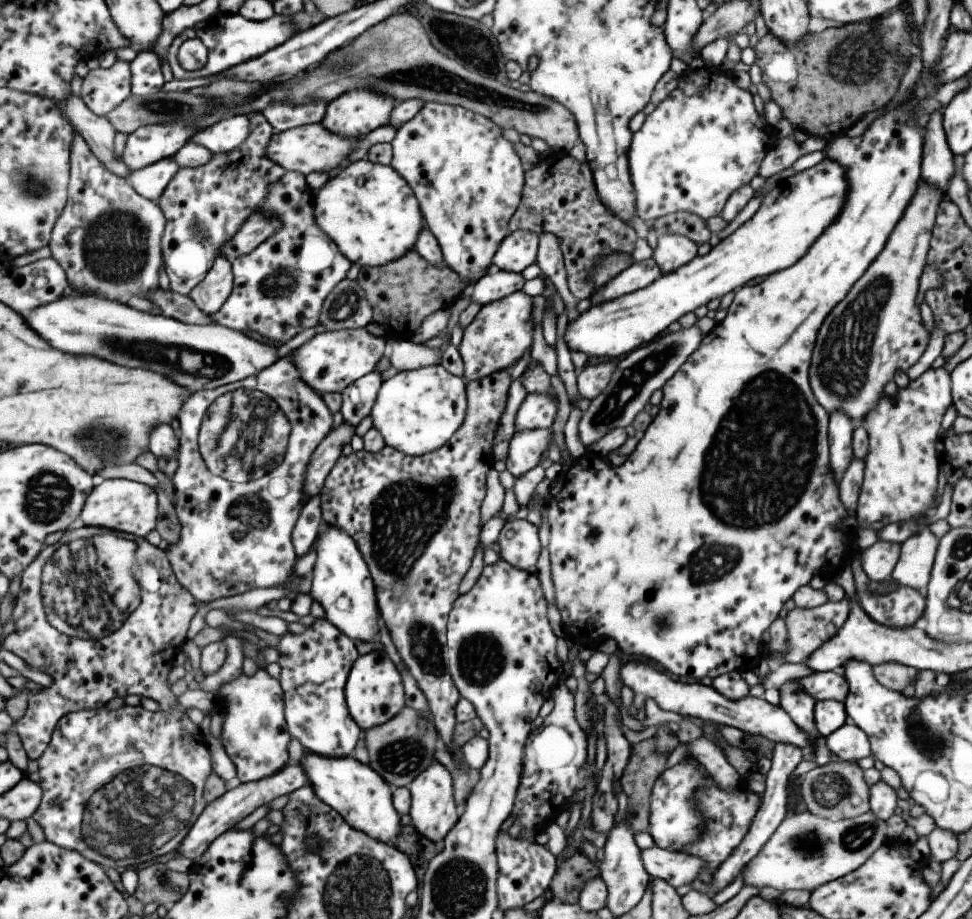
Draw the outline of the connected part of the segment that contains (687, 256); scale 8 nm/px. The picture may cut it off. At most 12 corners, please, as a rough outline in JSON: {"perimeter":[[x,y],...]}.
{"perimeter":[[662,235],[652,258],[662,274],[694,260],[697,244],[682,235]]}

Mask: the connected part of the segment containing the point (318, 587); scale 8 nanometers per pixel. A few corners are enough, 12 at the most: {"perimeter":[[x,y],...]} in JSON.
{"perimeter":[[329,526],[311,597],[355,644],[376,641],[376,587],[357,544]]}

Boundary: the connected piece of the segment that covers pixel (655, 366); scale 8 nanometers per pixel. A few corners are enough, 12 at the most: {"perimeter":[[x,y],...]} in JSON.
{"perimeter":[[694,323],[622,356],[578,424],[588,448],[632,424],[700,346]]}

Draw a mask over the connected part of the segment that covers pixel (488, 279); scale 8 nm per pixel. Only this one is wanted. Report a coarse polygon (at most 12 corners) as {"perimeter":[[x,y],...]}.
{"perimeter":[[494,269],[468,291],[485,305],[522,291],[522,273]]}

